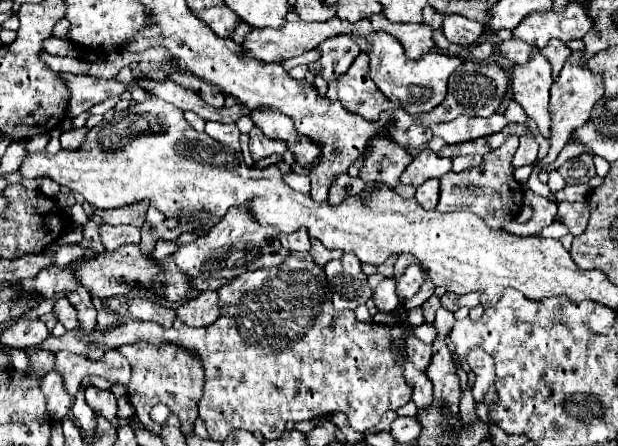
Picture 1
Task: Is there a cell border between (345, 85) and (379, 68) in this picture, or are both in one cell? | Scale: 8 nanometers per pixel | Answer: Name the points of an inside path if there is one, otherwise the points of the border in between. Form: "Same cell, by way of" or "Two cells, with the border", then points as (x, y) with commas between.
Two cells, with the border (368, 52), (369, 75), (371, 79), (376, 84), (377, 89), (381, 90), (381, 93), (390, 102), (396, 103), (398, 106)

